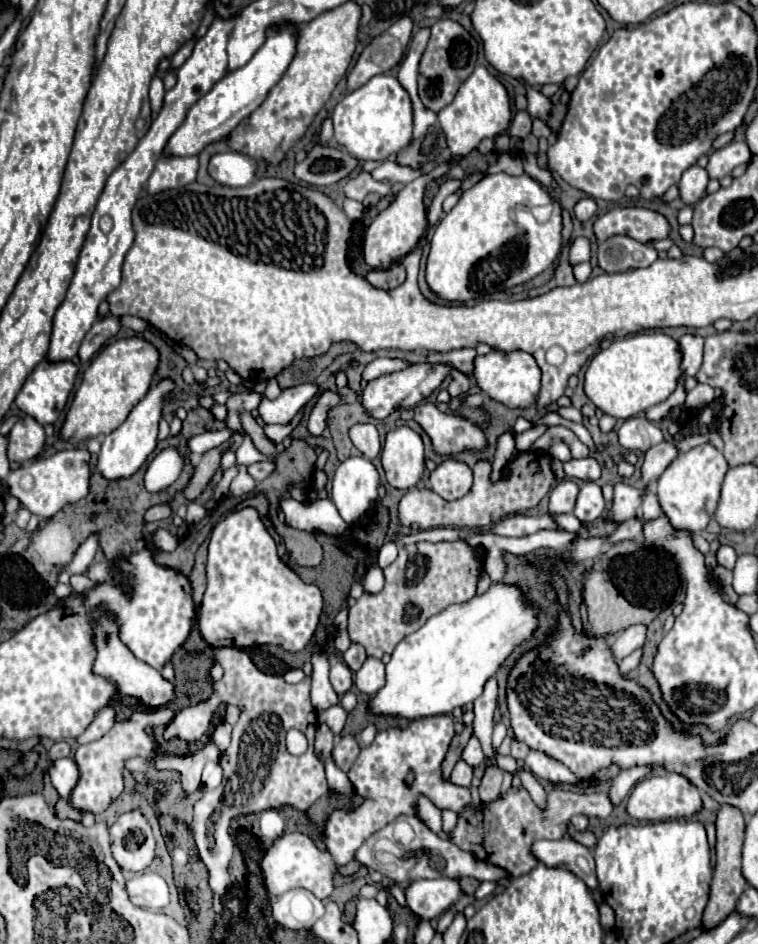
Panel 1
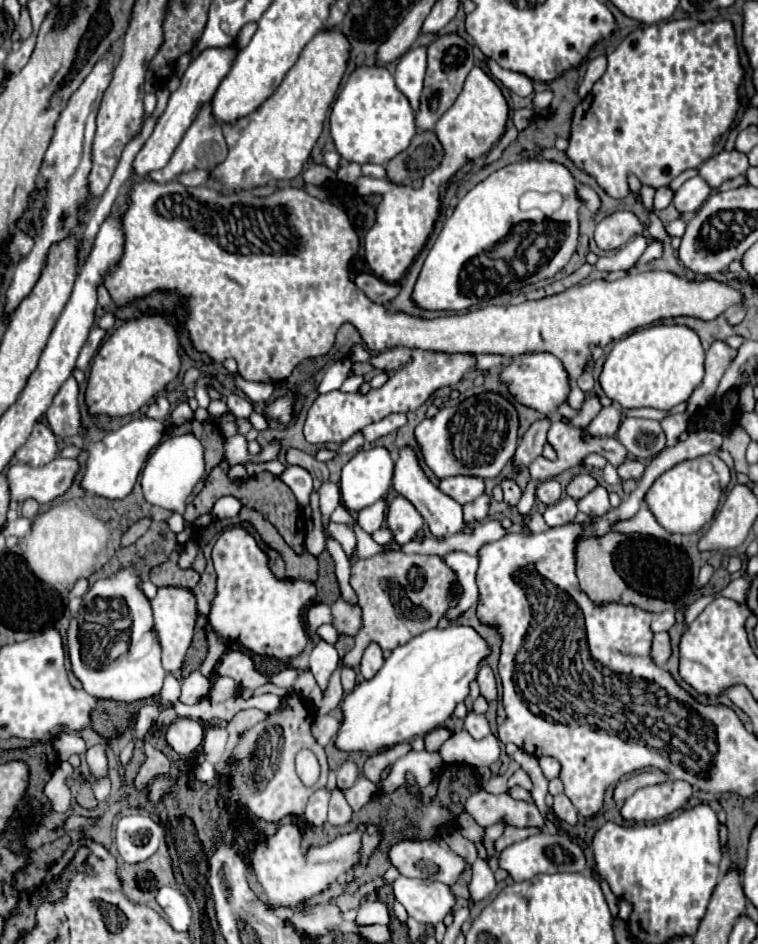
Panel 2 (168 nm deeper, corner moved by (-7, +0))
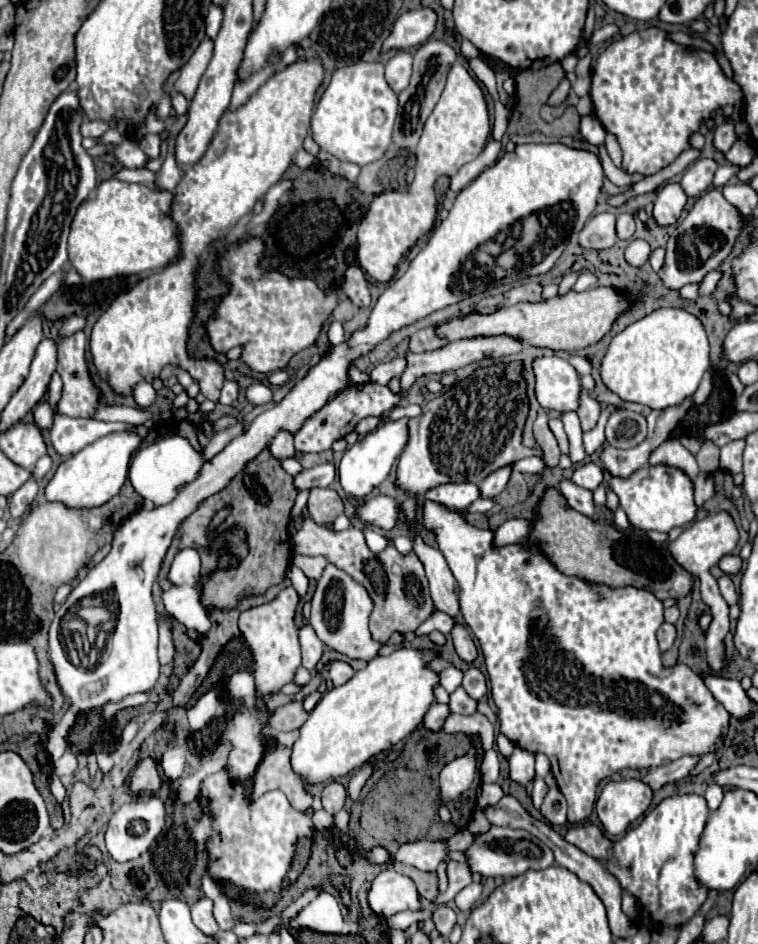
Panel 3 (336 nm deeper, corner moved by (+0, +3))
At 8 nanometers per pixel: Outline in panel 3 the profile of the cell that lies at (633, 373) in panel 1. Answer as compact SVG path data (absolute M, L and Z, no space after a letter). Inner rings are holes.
M656 309L618 333L602 359L604 385L622 401L666 409L690 397L710 367L710 347L698 317L684 309Z

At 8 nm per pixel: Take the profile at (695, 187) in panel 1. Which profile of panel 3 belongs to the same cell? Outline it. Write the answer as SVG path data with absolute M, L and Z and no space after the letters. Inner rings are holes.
M668 183L658 193L658 199L654 201L654 219L660 225L672 225L678 221L684 205L688 201L686 191L678 183Z

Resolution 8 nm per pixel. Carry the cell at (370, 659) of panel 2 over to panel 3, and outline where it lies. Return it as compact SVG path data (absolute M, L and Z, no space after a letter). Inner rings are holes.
M326 565L316 593L312 597L312 617L310 625L316 635L334 651L346 655L348 659L362 659L370 661L378 653L378 643L372 639L368 631L368 615L372 611L372 601L356 581L352 581L344 571L336 569L334 565Z

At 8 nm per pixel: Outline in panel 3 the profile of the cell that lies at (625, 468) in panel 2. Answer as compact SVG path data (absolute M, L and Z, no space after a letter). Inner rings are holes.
M644 465L626 479L614 477L606 467L602 467L602 471L606 485L620 497L620 507L634 527L668 533L674 527L684 527L694 521L698 511L694 503L694 483L682 469L670 465Z

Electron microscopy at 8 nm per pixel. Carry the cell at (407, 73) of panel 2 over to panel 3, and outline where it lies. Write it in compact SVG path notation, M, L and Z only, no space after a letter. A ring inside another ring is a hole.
M400 51L392 59L388 59L386 81L396 93L400 93L402 89L408 87L410 75L412 75L412 55L408 51Z

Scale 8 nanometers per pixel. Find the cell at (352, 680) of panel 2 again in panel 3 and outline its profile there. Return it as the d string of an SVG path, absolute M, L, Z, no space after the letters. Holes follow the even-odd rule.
M334 661L328 671L328 677L332 679L334 685L344 685L352 675L354 675L354 671L346 661Z

